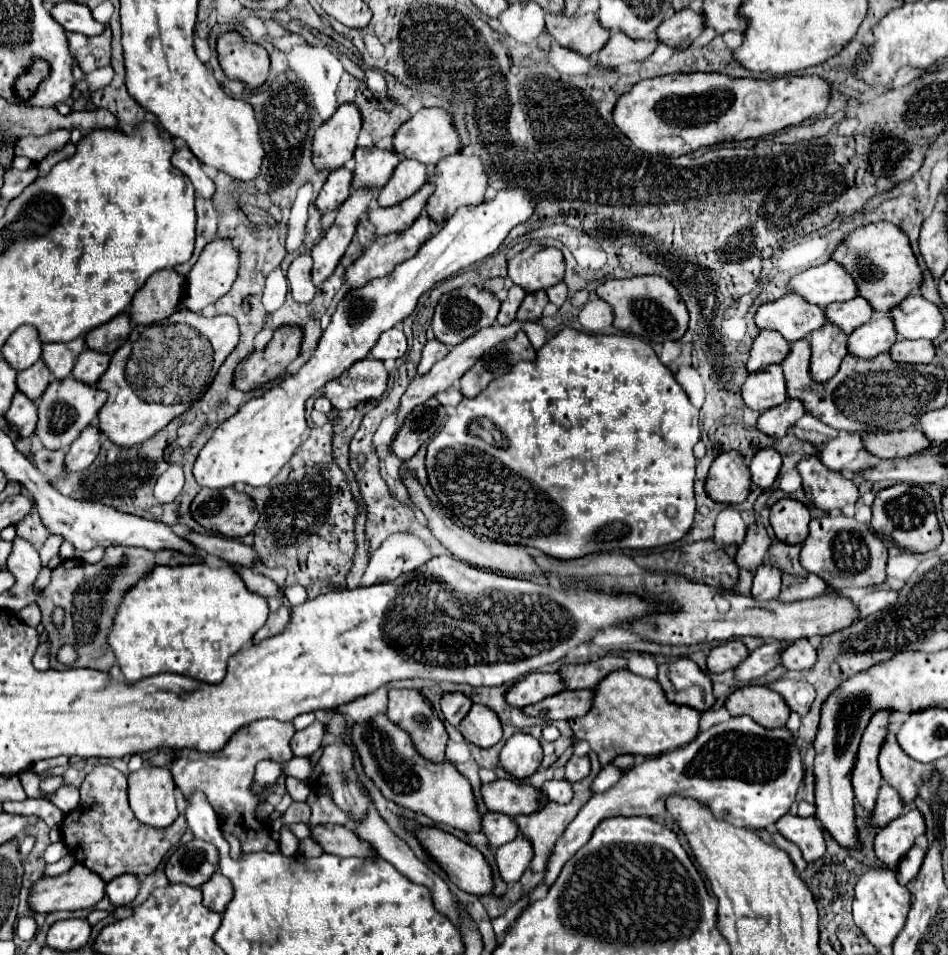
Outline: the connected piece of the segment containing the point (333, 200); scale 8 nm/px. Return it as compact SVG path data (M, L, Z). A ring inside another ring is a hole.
M346 167L334 169L328 175L328 179L316 199L316 207L320 209L320 213L328 213L330 209L344 203L350 195L350 187L352 187L352 171Z

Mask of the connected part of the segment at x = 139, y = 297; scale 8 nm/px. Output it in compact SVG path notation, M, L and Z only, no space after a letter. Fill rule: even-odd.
M172 269L154 273L146 281L144 289L140 289L140 293L136 293L136 297L132 299L132 321L138 325L154 325L168 319L180 305L184 285L186 277Z

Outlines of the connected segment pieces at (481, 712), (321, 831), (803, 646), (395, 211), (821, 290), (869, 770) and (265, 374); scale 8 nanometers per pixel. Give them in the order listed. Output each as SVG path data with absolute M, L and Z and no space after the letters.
M472 705L468 717L458 725L462 737L478 747L492 747L502 737L502 725L496 713L484 705Z
M314 825L310 837L324 849L338 857L376 857L368 843L360 841L350 827L344 825Z
M808 639L804 641L792 641L786 649L780 651L780 663L786 669L810 669L816 661L816 649L810 645Z
M426 181L412 197L404 199L400 205L388 207L388 209L380 207L376 211L368 211L368 219L376 225L378 235L408 229L422 215L424 207L426 207L426 201L432 193L434 193L434 185L430 181Z
M828 261L810 267L788 281L788 293L802 297L812 305L826 307L836 301L850 301L856 297L854 279L842 269L840 263Z
M880 711L876 713L876 717L870 719L852 771L852 787L856 793L856 801L866 811L874 811L878 789L882 785L882 775L878 771L878 751L888 731L888 715L888 711Z
M280 327L262 351L254 351L240 361L234 373L234 387L242 393L250 393L262 383L272 383L284 375L286 367L300 355L302 331L296 327Z

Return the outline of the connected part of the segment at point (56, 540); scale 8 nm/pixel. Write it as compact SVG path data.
M50 535L39 551L39 556L43 564L43 569L48 568L50 559L59 554L59 549L63 539L57 535Z

